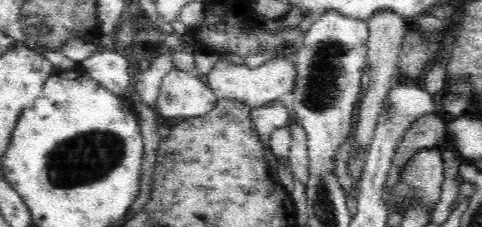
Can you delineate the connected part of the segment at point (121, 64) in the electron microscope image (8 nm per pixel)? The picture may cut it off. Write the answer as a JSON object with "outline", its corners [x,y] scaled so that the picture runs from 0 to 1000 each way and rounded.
{"outline":[[[216,211],[212,225],[166,273],[170,308],[241,423],[255,423],[274,392],[276,348],[266,322],[270,282],[259,238]]]}

